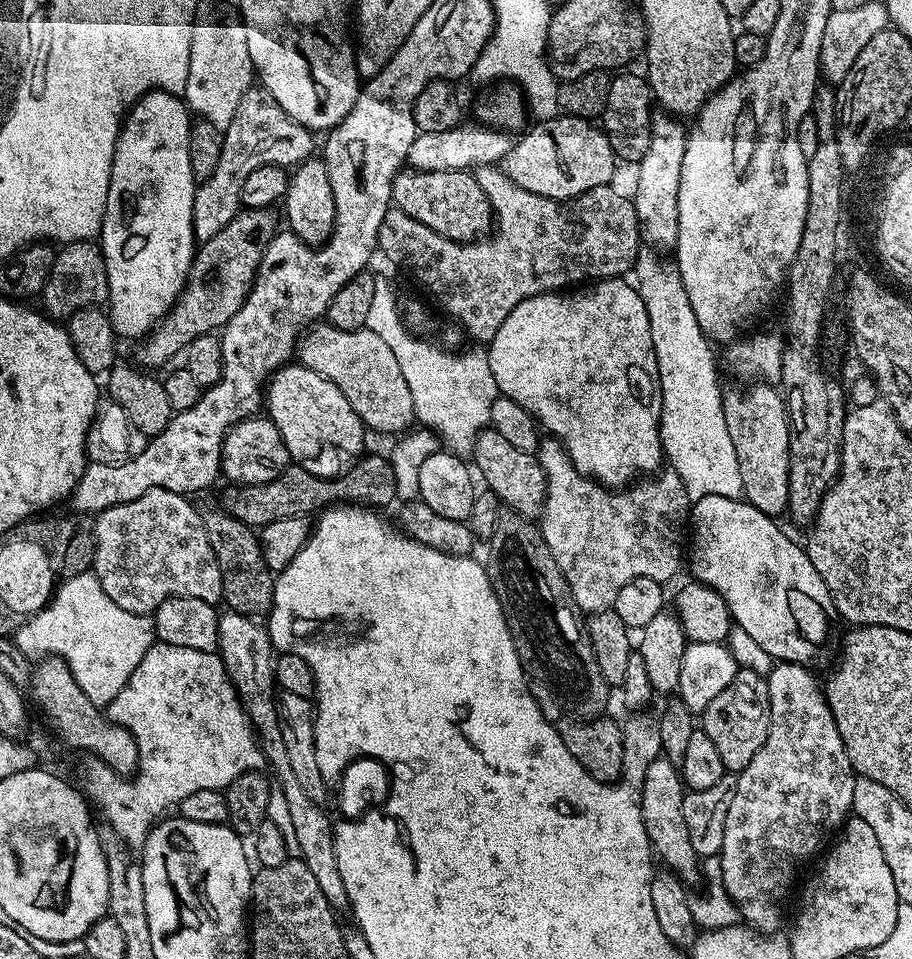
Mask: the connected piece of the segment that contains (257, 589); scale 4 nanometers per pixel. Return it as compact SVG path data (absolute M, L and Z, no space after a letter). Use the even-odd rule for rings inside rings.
M222 508L204 510L201 516L204 528L207 530L207 537L210 539L211 549L214 550L216 561L219 564L219 572L222 574L223 603L231 611L242 613L243 616L263 617L272 609L275 575L266 566L259 535L255 529L238 522Z

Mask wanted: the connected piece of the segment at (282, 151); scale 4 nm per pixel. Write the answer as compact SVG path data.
M253 86L244 93L233 121L228 128L223 129L223 133L222 155L218 158L218 166L214 168L214 174L197 187L194 194L192 225L196 239L200 242L214 238L214 234L218 234L218 230L222 230L222 226L226 226L241 211L242 186L247 176L253 170L258 170L258 166L295 166L303 164L313 155L313 133L302 127L297 120L291 120L263 86Z

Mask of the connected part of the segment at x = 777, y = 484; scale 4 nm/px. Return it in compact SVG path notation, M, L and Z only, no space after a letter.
M771 383L749 384L752 384L749 388L732 388L723 393L724 417L730 430L730 442L734 442L734 454L738 454L743 499L762 510L762 514L776 518L787 509L790 494L788 410L783 395Z

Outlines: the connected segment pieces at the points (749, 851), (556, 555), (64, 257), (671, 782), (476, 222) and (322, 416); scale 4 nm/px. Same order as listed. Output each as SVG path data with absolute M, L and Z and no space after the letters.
M780 662L768 673L770 730L762 750L758 750L758 754L750 758L750 766L736 776L730 810L726 810L726 834L722 834L719 855L722 882L740 911L743 923L761 934L779 933L784 899L796 880L800 864L806 863L816 851L819 853L825 847L824 839L828 835L831 837L849 819L854 802L857 773L846 754L821 687L808 671L802 664Z
M555 438L541 439L534 455L546 474L546 502L538 527L581 613L609 611L618 590L634 578L668 582L679 570L690 501L676 472L660 470L651 478L613 490L579 472Z
M73 240L57 251L50 278L42 293L43 311L57 322L67 321L78 310L103 305L108 298L104 252L96 240Z
M657 758L650 762L646 770L644 784L640 788L640 809L642 822L646 826L648 840L652 843L652 851L657 857L664 859L663 867L676 873L680 880L691 884L698 880L702 872L702 864L696 855L694 846L690 846L690 834L686 831L686 818L682 818L682 802L686 789L681 780L678 768L665 758Z
M401 170L392 183L392 204L422 222L422 226L430 226L438 235L461 242L481 239L494 224L490 202L475 175L468 170Z
M299 362L285 364L269 379L266 385L266 415L274 422L274 426L278 426L282 442L286 442L289 457L312 456L323 444L329 444L332 448L341 448L344 452L356 452L355 454L365 451L366 429L358 414L354 414L354 406L346 402L346 394L342 394L342 390L338 390L338 386L330 382L330 378L322 378L322 374L305 368Z

